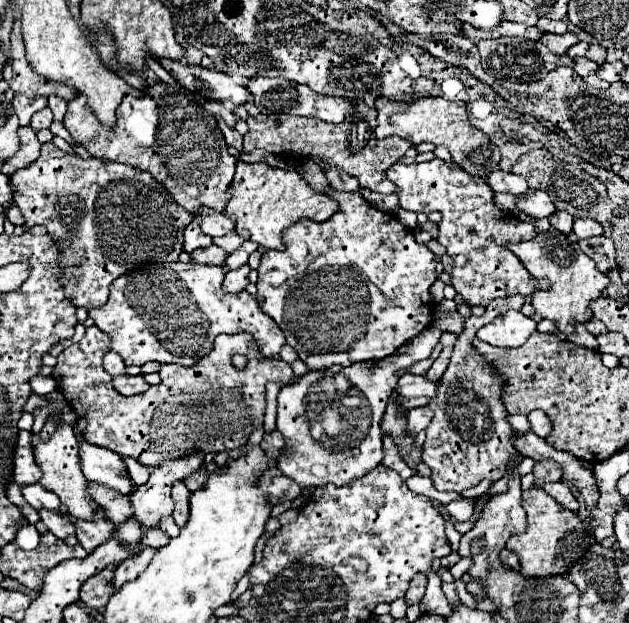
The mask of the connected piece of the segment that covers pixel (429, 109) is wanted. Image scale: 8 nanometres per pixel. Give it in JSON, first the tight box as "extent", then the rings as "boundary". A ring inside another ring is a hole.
{"extent":[376,97,500,177],"boundary":[[[378,97],[376,109],[378,109],[378,127],[376,127],[378,139],[398,135],[398,137],[410,139],[414,145],[422,141],[430,141],[434,145],[446,145],[452,153],[454,163],[460,165],[466,173],[476,177],[488,177],[500,163],[498,147],[488,139],[488,135],[484,135],[480,129],[476,129],[468,121],[468,111],[464,101],[446,101],[442,97],[422,97],[410,103],[404,103],[404,101],[394,103],[386,97]]]}

